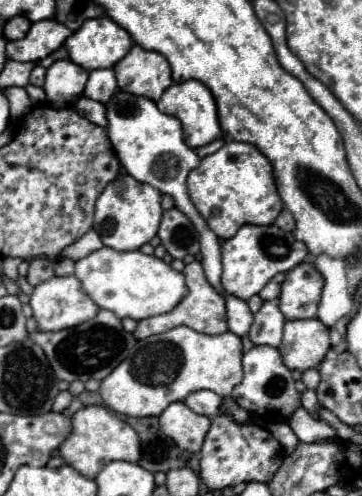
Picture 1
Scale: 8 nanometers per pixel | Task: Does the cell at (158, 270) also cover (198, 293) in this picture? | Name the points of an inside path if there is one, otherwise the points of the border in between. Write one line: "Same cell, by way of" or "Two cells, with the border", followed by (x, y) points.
Two cells, with the border (138, 322), (141, 319), (169, 313), (169, 311), (172, 311), (179, 305), (188, 293), (185, 274), (182, 271)

